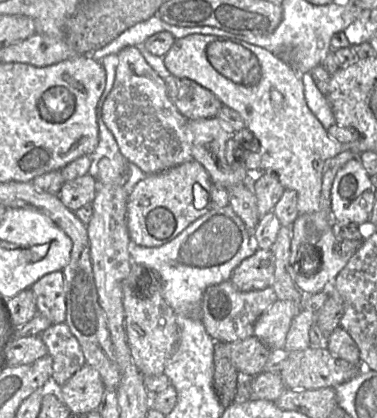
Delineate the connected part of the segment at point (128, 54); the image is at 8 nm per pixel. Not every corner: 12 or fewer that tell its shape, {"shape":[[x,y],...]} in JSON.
{"shape":[[135,46],[104,123],[147,175],[193,160],[189,120]]}

